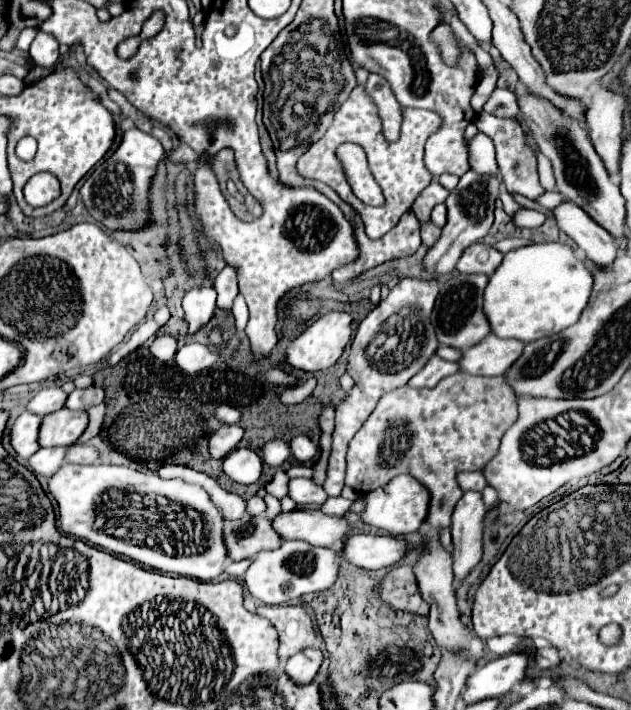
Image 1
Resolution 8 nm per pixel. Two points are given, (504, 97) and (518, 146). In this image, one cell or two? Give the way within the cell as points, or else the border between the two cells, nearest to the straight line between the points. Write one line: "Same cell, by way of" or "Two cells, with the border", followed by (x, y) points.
Two cells, with the border (482, 111), (490, 114), (495, 114), (496, 116), (502, 118), (519, 117)

